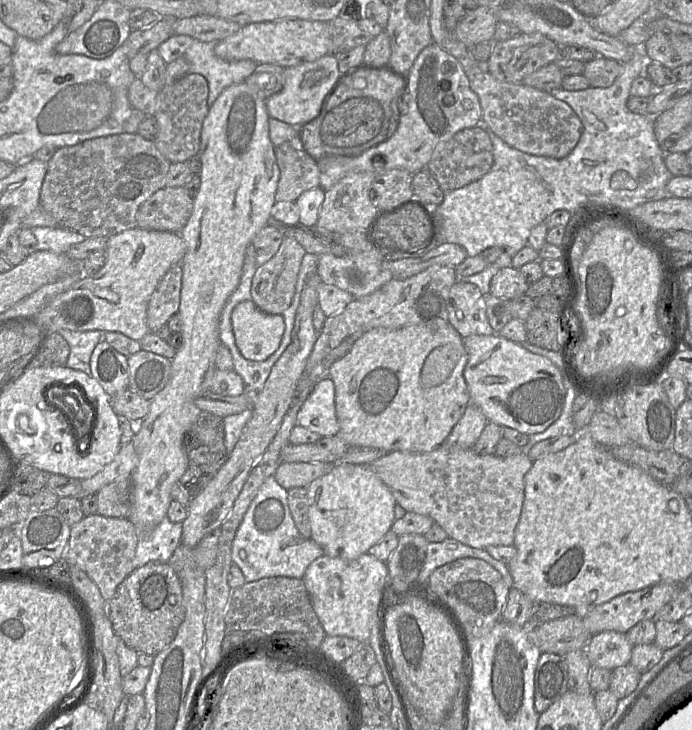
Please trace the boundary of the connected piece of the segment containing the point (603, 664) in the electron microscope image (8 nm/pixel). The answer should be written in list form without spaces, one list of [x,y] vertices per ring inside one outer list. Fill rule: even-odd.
[[[603,631],[593,635],[586,644],[586,654],[591,666],[613,670],[630,663],[633,645],[626,634]]]

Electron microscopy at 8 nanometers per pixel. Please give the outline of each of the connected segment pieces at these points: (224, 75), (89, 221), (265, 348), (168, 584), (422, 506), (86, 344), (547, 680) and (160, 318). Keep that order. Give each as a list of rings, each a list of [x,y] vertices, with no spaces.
[[[194,39],[184,54],[189,64],[188,74],[200,74],[208,82],[208,107],[228,86],[244,82],[256,69],[252,60],[227,61],[215,54],[217,42],[203,42]]]
[[[123,132],[60,147],[47,162],[40,206],[56,219],[59,227],[71,229],[86,238],[111,237],[137,227],[136,214],[139,207],[156,191],[165,187],[170,166],[171,163],[159,152],[154,142],[137,133]]]
[[[252,301],[235,306],[231,323],[238,349],[251,361],[268,359],[278,349],[285,330],[281,314],[264,313]]]
[[[149,562],[135,568],[108,601],[108,616],[116,634],[137,653],[157,655],[175,638],[185,618],[181,581],[169,563]]]
[[[439,446],[426,453],[394,451],[370,463],[370,468],[391,490],[396,503],[406,512],[429,516],[448,536],[467,546],[485,549],[488,546],[514,544],[515,529],[524,501],[524,477],[533,461],[520,453],[509,457],[479,455],[473,449],[449,449]]]
[[[59,330],[70,347],[66,367],[91,375],[90,359],[96,345],[103,340],[107,331],[72,331]]]
[[[543,652],[534,675],[534,707],[541,714],[570,690],[569,675],[563,656]]]
[[[182,264],[173,265],[151,295],[147,307],[147,326],[151,332],[167,325],[170,317],[179,312],[182,277]]]

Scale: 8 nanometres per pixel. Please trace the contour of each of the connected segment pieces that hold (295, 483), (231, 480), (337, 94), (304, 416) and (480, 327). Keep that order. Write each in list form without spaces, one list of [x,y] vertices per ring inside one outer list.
[[[282,462],[274,477],[286,490],[307,487],[315,479],[329,473],[333,465],[324,462]]]
[[[317,272],[312,274],[305,286],[296,312],[291,342],[272,367],[263,388],[253,395],[252,415],[226,462],[202,492],[192,497],[187,518],[183,521],[181,544],[195,547],[211,531],[220,528],[232,511],[249,474],[258,459],[267,450],[276,435],[282,419],[291,406],[299,380],[318,339],[318,331],[313,324],[313,313],[318,305],[318,287],[322,283]]]
[[[362,65],[344,74],[333,94],[323,102],[320,114],[310,122],[297,127],[303,150],[318,161],[331,155],[356,156],[383,142],[388,138],[392,110],[398,108],[398,101],[406,93],[407,85],[407,77],[399,75],[390,67],[372,68]]]
[[[329,377],[320,379],[303,403],[297,415],[297,425],[318,433],[321,437],[338,434],[335,384]]]
[[[458,280],[449,291],[447,308],[448,321],[463,338],[496,333],[486,315],[484,295],[475,284]]]

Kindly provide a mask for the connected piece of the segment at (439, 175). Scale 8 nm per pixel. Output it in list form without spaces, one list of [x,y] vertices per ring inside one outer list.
[[[475,126],[460,130],[440,144],[432,153],[427,169],[438,181],[441,189],[448,192],[479,180],[489,172],[493,162],[493,146],[489,135],[480,126]]]

